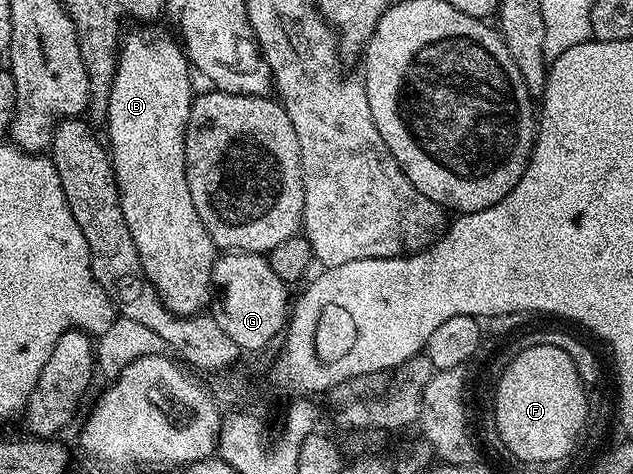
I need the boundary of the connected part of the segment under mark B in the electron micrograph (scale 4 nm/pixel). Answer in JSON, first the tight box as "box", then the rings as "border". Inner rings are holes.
{"box":[104,25,216,316],"border":[[[138,25],[135,26],[135,31],[127,30],[125,32],[124,38],[121,40],[120,46],[118,48],[118,68],[114,70],[114,80],[110,86],[110,97],[106,101],[106,106],[104,108],[104,114],[106,114],[106,131],[110,134],[110,139],[108,138],[108,150],[110,152],[110,162],[114,165],[114,176],[118,182],[118,192],[120,193],[120,209],[124,209],[124,221],[128,221],[128,230],[132,233],[132,241],[136,241],[136,253],[140,253],[140,265],[144,269],[144,273],[148,277],[148,281],[152,281],[152,285],[158,290],[159,297],[162,298],[162,304],[167,307],[172,314],[176,316],[184,315],[196,315],[203,310],[202,307],[207,306],[208,300],[212,295],[212,288],[210,285],[210,278],[212,277],[212,269],[214,268],[214,261],[216,258],[216,248],[212,237],[208,237],[208,229],[204,229],[204,221],[200,221],[200,213],[196,213],[196,205],[192,205],[192,193],[188,193],[188,177],[186,176],[186,126],[188,125],[188,117],[190,116],[190,105],[196,94],[196,88],[194,88],[194,83],[190,80],[190,75],[192,76],[192,68],[189,59],[186,58],[185,50],[177,38],[174,39],[166,31],[161,31],[158,25]]]}

